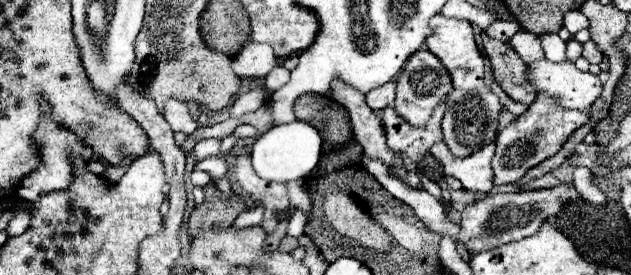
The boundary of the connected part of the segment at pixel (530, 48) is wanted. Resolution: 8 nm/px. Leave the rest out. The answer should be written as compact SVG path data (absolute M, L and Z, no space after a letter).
M520 30L518 34L512 36L512 48L518 52L518 56L526 62L538 62L544 56L544 50L540 46L540 36L538 34L530 34L528 30Z

